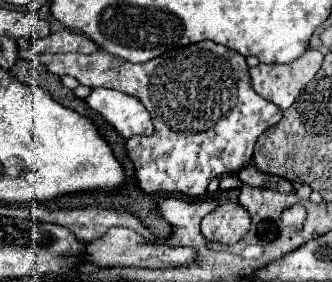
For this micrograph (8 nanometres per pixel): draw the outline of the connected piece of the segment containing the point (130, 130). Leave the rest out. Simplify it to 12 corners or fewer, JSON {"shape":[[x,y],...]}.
{"shape":[[95,88],[87,104],[125,138],[155,132],[133,96]]}

